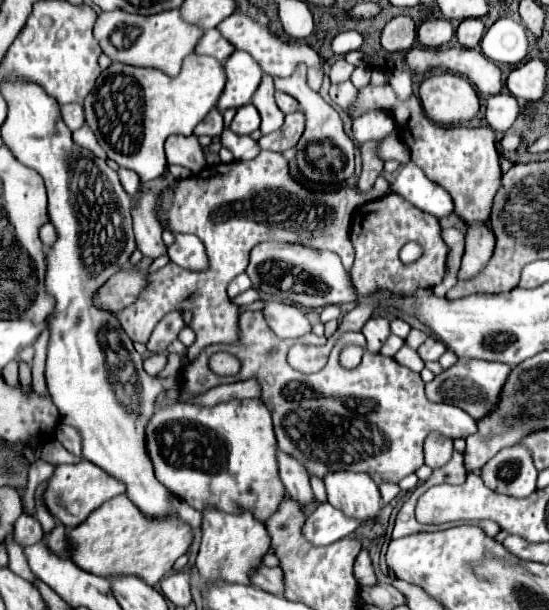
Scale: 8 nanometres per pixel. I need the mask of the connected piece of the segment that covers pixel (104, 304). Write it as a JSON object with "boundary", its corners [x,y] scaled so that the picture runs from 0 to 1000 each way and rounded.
{"boundary":[[[219,443],[219,446],[211,446],[171,482],[171,489],[168,489],[171,502],[189,511],[215,515],[222,505],[237,502],[251,489],[259,472],[266,469],[266,452],[270,452],[266,443],[255,443],[255,446]]]}

